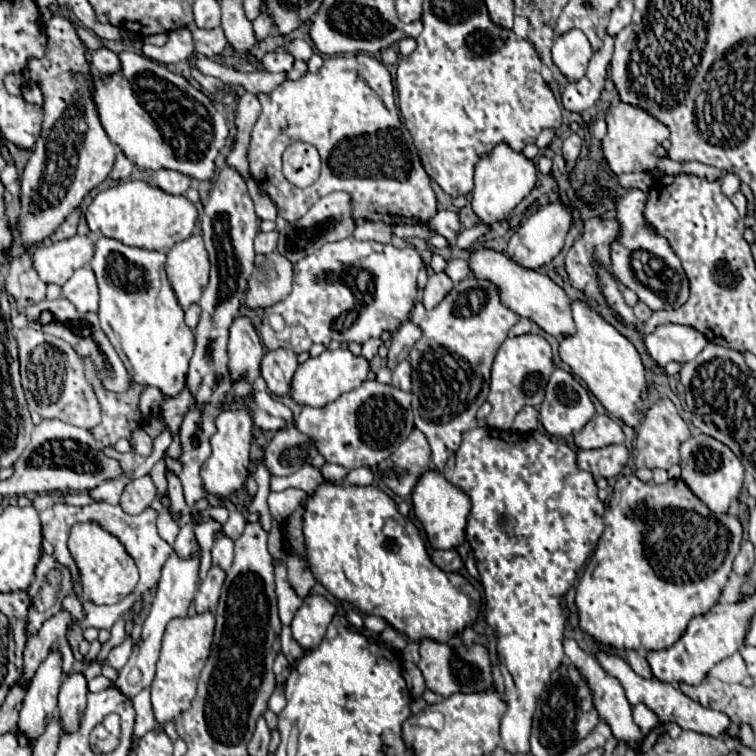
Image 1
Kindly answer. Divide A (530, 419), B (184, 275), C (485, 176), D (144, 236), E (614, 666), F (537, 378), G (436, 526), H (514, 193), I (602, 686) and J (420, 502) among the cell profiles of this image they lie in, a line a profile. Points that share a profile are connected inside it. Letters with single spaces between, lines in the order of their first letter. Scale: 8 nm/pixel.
A
B
C H
D
E
F
G J
I

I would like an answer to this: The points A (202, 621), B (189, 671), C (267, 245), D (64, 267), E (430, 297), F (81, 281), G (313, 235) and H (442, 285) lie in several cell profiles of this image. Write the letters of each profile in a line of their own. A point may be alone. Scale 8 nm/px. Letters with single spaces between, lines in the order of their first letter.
A B
C
D
E H
F
G

